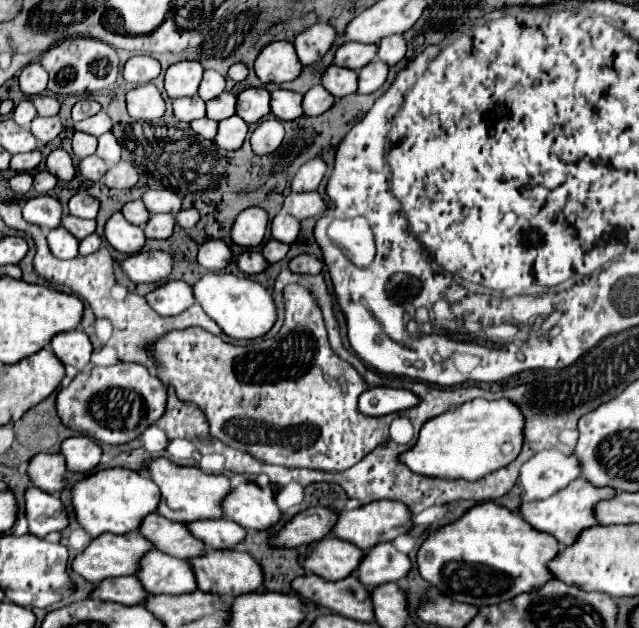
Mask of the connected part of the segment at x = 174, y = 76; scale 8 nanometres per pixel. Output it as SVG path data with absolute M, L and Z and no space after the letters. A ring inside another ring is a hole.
M184 60L184 62L172 64L166 70L166 76L164 76L166 94L170 98L194 96L198 92L198 84L202 80L202 72L204 72L204 68L200 66L200 62Z

